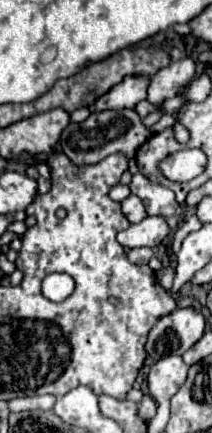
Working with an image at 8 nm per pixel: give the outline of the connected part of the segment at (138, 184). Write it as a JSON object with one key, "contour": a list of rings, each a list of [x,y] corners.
{"contour":[[[136,172],[132,176],[130,190],[144,202],[146,212],[150,216],[164,216],[166,222],[170,224],[170,228],[174,228],[178,224],[180,216],[184,214],[184,208],[176,202],[174,192],[170,188],[152,182],[148,176],[144,176],[140,172]]]}

